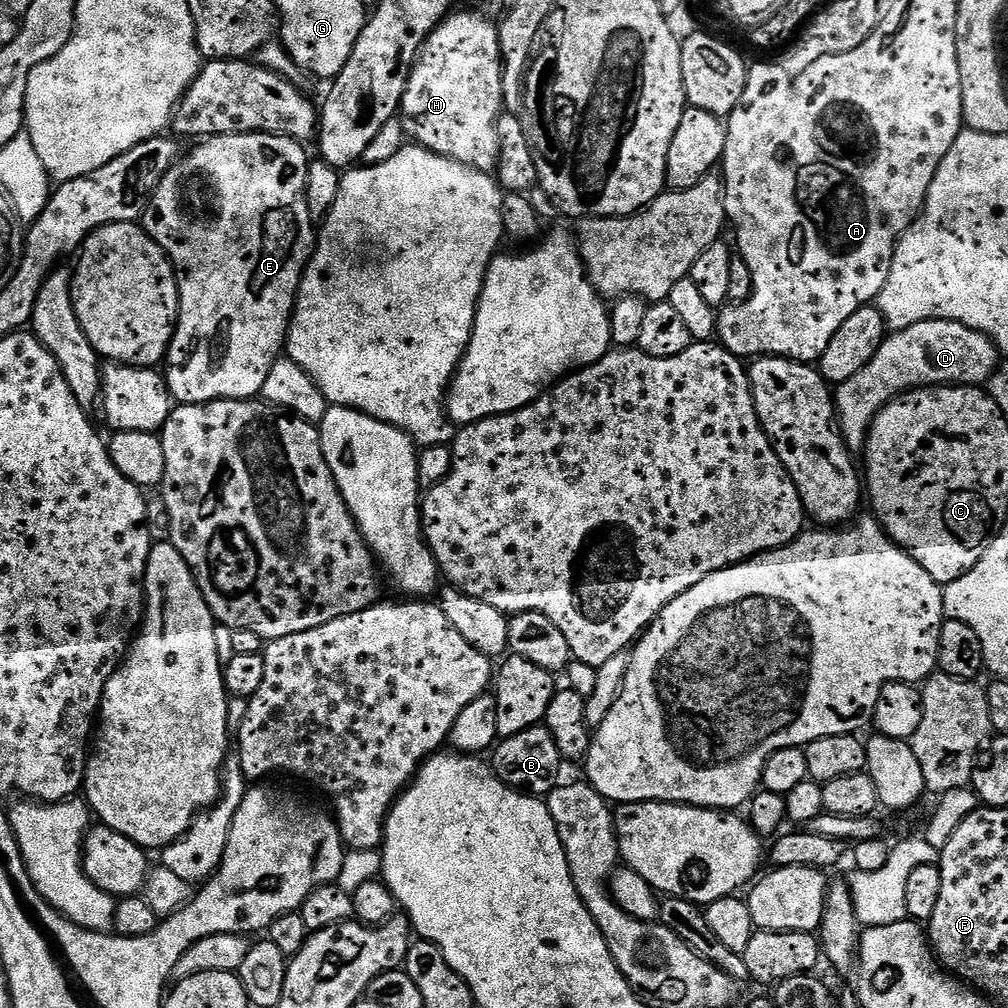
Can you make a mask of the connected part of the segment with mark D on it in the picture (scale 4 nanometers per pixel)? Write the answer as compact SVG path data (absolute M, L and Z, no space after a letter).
M957 320L914 322L906 330L885 335L878 354L854 378L835 385L836 415L844 441L853 453L863 453L872 423L891 400L913 388L935 388L941 384L987 385L1001 363L1002 353L991 336L970 330L970 326L962 326Z

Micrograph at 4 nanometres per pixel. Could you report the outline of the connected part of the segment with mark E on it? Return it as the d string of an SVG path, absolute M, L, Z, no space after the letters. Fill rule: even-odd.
M246 132L234 133L225 136L210 136L201 139L196 145L197 148L183 158L177 159L172 165L169 172L165 172L155 185L152 199L148 201L148 209L144 211L142 217L142 227L145 232L151 236L152 240L171 260L173 268L176 269L176 283L180 285L180 317L176 320L176 332L172 336L172 341L168 347L168 355L166 357L166 365L168 364L168 372L166 371L166 379L168 381L168 391L172 394L172 399L176 404L208 404L212 400L250 400L260 396L262 390L262 382L266 382L266 374L270 374L270 366L274 366L276 360L281 359L282 353L286 348L288 339L288 325L292 322L292 309L296 307L296 293L300 290L300 280L304 276L304 272L308 269L308 264L312 260L312 249L316 247L318 239L317 229L314 227L314 221L308 207L304 201L304 187L306 186L306 174L308 173L308 165L310 156L304 153L305 145L298 140L291 140L285 136L271 136L265 132Z

